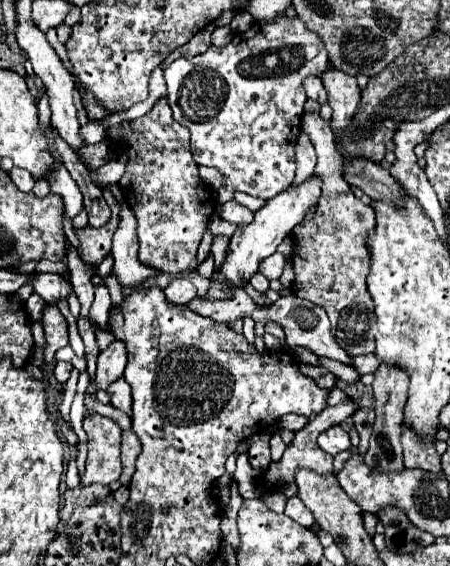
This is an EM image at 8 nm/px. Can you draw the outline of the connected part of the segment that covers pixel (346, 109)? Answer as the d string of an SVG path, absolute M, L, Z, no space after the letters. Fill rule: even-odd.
M331 67L327 73L323 73L321 81L323 81L323 87L327 89L329 105L333 107L331 129L337 133L337 129L345 129L345 125L349 125L349 117L355 115L359 97L361 97L361 89L353 75L341 73L335 67Z

